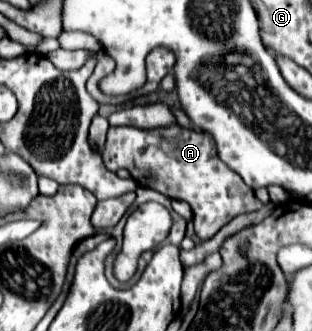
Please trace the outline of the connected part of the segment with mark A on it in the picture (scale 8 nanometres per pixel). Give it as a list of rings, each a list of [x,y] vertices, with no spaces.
[[[170,124],[164,128],[152,128],[152,130],[140,130],[134,126],[118,126],[118,128],[108,130],[106,152],[102,154],[102,158],[104,158],[106,168],[110,168],[112,172],[116,172],[118,168],[126,168],[140,186],[158,190],[158,192],[166,194],[168,198],[188,202],[192,208],[192,214],[194,214],[194,218],[192,218],[194,230],[196,230],[200,240],[208,240],[210,236],[214,236],[234,216],[254,212],[254,210],[260,210],[264,206],[256,198],[254,190],[250,190],[238,174],[234,174],[230,168],[226,168],[226,164],[222,164],[222,160],[218,158],[214,138],[202,130],[184,128],[180,124]]]

